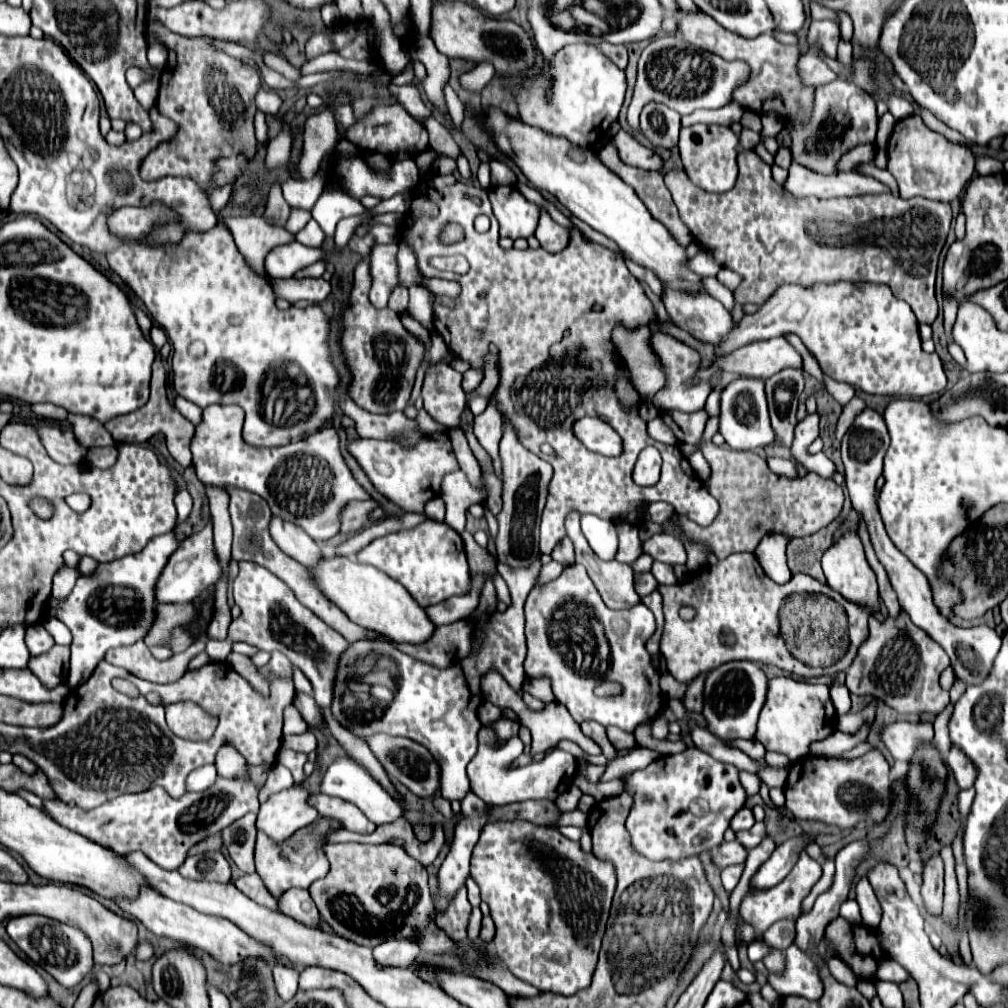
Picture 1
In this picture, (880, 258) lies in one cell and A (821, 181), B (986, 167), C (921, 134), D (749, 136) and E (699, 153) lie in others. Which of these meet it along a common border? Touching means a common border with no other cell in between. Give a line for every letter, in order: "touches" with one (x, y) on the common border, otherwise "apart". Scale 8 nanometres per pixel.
A: touches (833, 197)
B: apart
C: touches (925, 197)
D: touches (746, 149)
E: touches (706, 189)

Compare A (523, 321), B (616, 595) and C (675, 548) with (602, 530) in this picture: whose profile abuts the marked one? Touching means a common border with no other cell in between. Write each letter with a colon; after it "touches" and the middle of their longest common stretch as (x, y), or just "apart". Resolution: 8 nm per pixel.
A: touches (598, 517)
B: touches (589, 545)
C: apart

